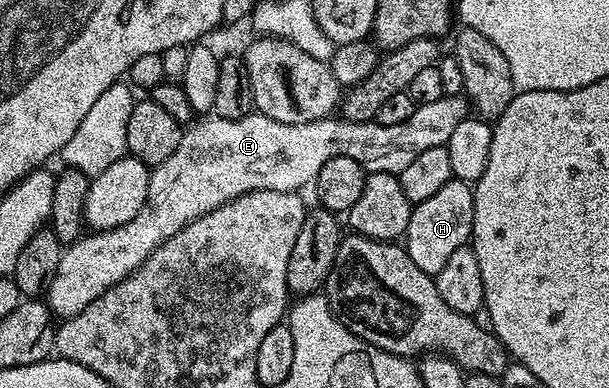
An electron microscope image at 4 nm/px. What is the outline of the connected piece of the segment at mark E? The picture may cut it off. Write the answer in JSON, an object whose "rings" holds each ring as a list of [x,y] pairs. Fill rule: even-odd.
{"rings":[[[464,95],[442,96],[436,102],[416,105],[413,114],[396,125],[383,126],[371,121],[369,123],[353,123],[351,120],[333,116],[307,123],[277,122],[268,116],[252,112],[241,119],[221,119],[209,116],[192,123],[183,133],[176,150],[169,154],[165,161],[156,168],[150,169],[151,177],[145,194],[145,202],[125,226],[117,226],[104,232],[92,231],[84,235],[74,244],[66,245],[61,254],[61,262],[57,262],[57,274],[53,274],[53,282],[45,293],[45,302],[51,307],[56,317],[66,318],[81,314],[89,302],[101,298],[117,282],[121,282],[129,274],[136,272],[177,230],[181,230],[189,222],[217,210],[225,202],[237,198],[246,192],[257,190],[281,190],[282,192],[299,192],[303,187],[314,185],[321,166],[325,166],[332,158],[351,158],[362,166],[364,172],[384,172],[398,176],[405,166],[409,166],[424,150],[434,146],[445,146],[457,125],[468,119],[469,102]]]}

